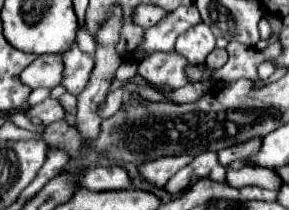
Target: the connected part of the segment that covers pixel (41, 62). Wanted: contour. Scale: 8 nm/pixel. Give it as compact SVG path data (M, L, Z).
M44 54L38 56L24 72L20 80L30 88L54 88L64 78L64 60L62 54Z

